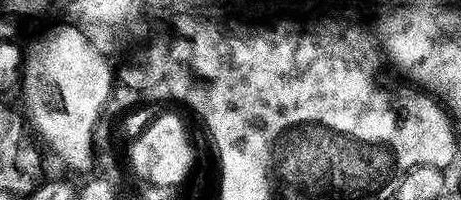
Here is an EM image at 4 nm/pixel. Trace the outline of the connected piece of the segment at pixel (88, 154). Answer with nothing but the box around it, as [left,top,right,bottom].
[25,25,117,173]

